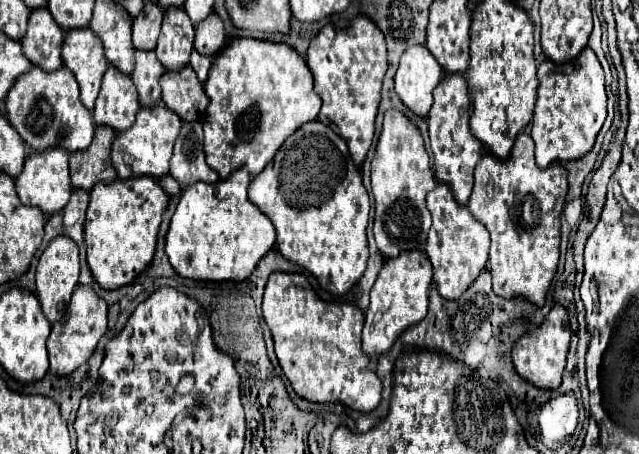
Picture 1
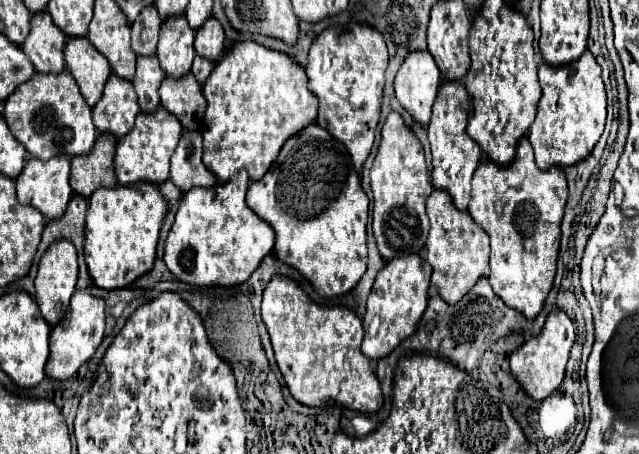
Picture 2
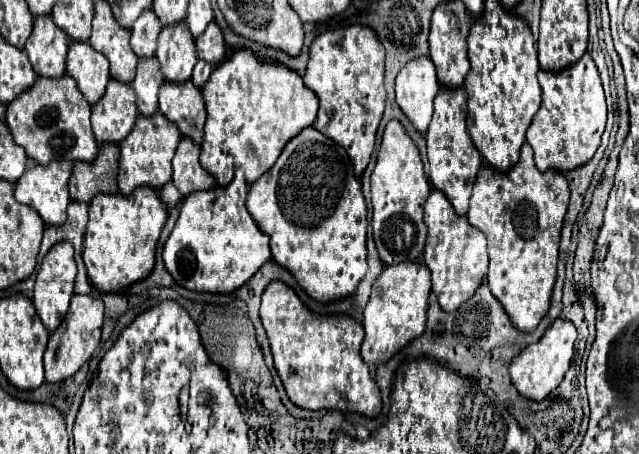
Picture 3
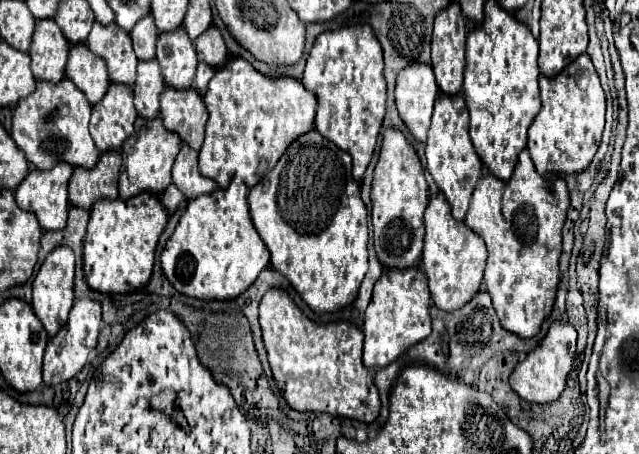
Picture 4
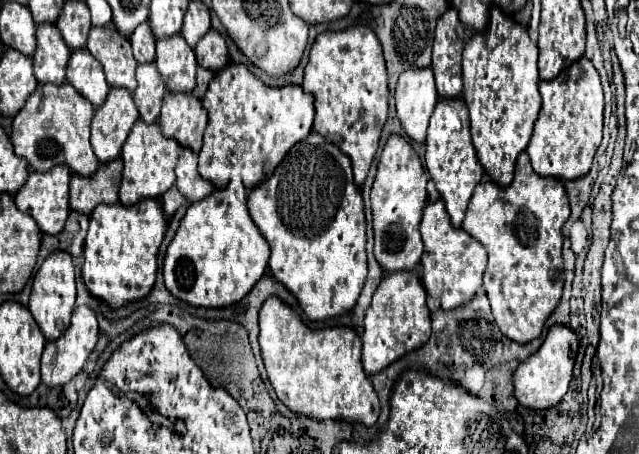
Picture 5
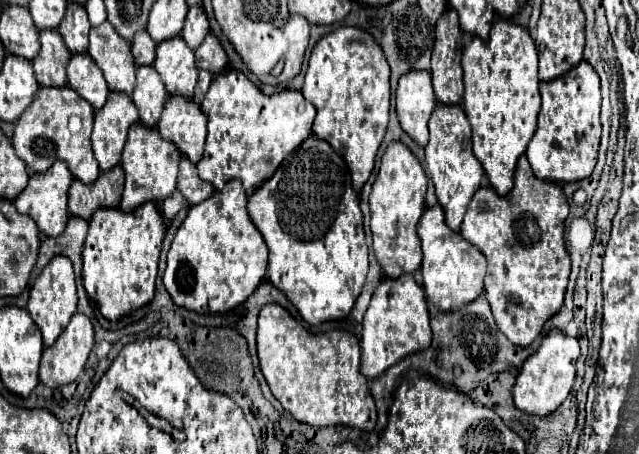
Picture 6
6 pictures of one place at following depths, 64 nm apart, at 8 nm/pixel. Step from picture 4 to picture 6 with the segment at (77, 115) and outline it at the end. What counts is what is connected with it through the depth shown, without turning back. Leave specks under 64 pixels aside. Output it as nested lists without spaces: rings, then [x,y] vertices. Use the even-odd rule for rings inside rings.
[[[40,86],[34,102],[22,112],[14,124],[12,144],[18,154],[34,172],[46,172],[56,160],[68,164],[74,178],[90,184],[98,178],[100,166],[90,148],[94,108],[70,86],[62,88],[44,88]]]

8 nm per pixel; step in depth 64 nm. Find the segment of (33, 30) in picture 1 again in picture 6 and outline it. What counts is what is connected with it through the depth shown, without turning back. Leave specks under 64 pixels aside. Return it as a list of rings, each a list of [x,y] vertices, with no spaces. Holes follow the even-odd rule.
[[[40,30],[40,52],[32,60],[34,74],[40,86],[66,86],[66,66],[70,50],[62,42],[58,30]]]

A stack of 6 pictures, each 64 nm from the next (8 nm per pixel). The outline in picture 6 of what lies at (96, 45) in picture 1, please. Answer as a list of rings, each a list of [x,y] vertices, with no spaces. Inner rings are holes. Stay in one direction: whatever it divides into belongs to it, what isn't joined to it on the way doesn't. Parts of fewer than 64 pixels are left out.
[[[74,54],[68,62],[68,86],[74,88],[94,110],[102,108],[110,88],[104,80],[102,70],[88,54]]]

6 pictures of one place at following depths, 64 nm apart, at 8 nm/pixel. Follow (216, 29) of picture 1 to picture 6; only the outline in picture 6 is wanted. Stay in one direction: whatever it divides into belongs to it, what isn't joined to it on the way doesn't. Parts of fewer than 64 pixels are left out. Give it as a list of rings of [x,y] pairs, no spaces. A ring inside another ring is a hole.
[[[208,32],[208,36],[204,38],[204,42],[196,48],[196,66],[202,70],[210,70],[214,74],[222,72],[228,64],[228,56],[222,48],[222,42],[216,34]]]

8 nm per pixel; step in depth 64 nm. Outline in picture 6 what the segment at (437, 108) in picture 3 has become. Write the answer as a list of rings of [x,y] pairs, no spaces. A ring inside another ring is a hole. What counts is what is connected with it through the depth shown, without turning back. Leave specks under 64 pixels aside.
[[[438,104],[430,118],[430,142],[426,144],[426,164],[430,178],[436,188],[436,196],[440,206],[444,208],[446,222],[452,230],[460,230],[462,218],[466,214],[468,202],[474,192],[480,188],[484,168],[480,166],[478,158],[472,152],[472,138],[470,138],[470,122],[462,108],[462,104]]]

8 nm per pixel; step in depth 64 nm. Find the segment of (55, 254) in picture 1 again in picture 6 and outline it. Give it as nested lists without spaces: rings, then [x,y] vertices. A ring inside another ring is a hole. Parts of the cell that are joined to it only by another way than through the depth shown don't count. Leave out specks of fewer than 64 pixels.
[[[54,256],[42,270],[42,274],[34,280],[30,288],[30,300],[28,300],[28,312],[36,326],[42,332],[44,346],[50,346],[58,340],[62,330],[66,330],[70,318],[76,314],[76,284],[74,284],[74,272],[72,272],[72,262],[66,256]]]

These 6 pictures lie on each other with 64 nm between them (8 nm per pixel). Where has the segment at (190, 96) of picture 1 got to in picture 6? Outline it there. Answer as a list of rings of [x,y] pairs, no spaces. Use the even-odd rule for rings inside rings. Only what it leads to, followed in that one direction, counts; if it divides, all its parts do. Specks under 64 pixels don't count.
[[[170,96],[164,104],[158,132],[162,138],[174,142],[182,154],[190,156],[192,162],[198,162],[204,152],[206,122],[206,114],[194,100]]]

